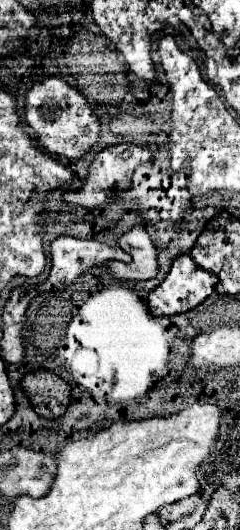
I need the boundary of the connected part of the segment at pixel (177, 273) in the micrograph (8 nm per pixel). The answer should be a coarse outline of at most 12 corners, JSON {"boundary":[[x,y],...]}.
{"boundary":[[189,255],[175,259],[149,293],[155,317],[185,313],[207,299],[217,277]]}

